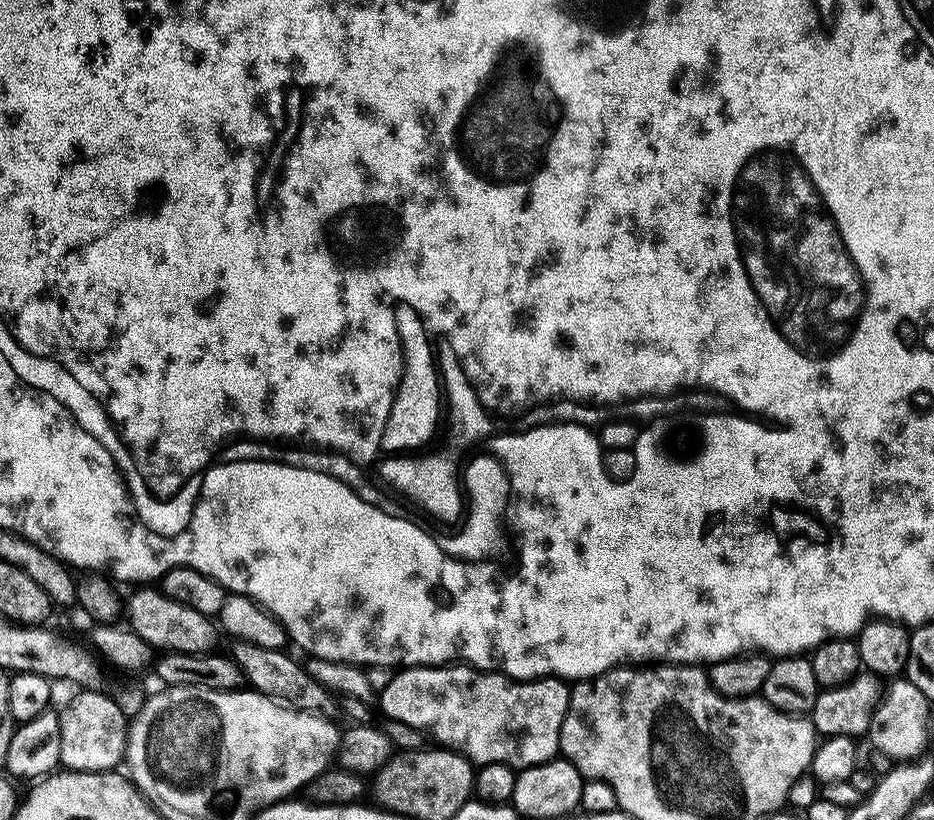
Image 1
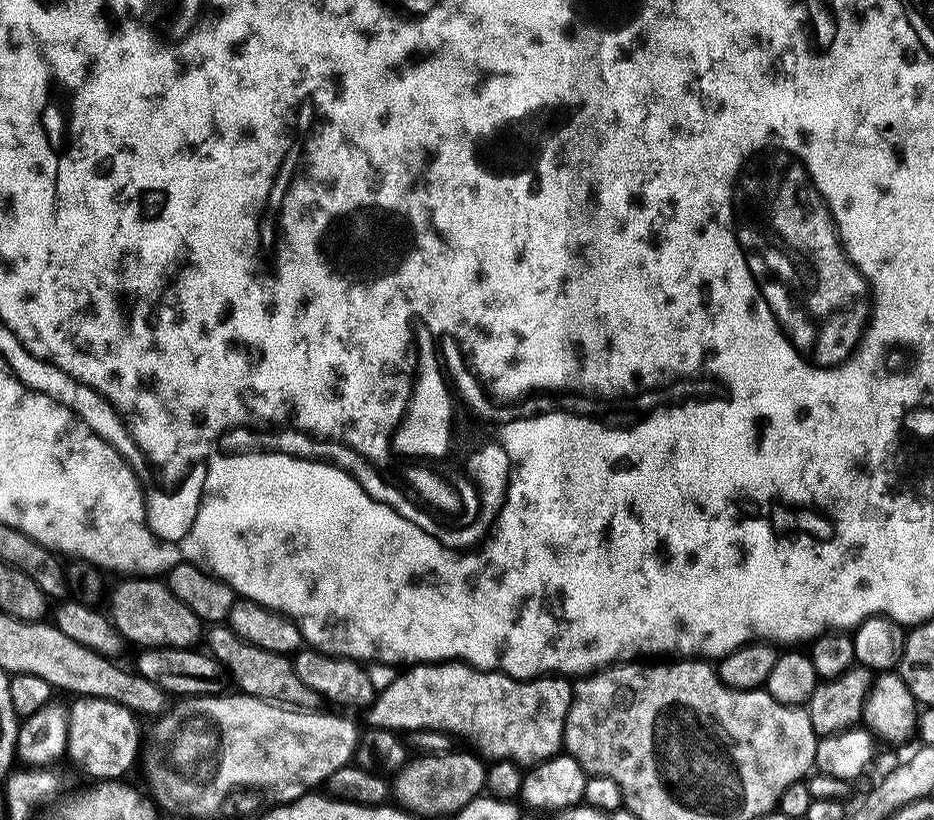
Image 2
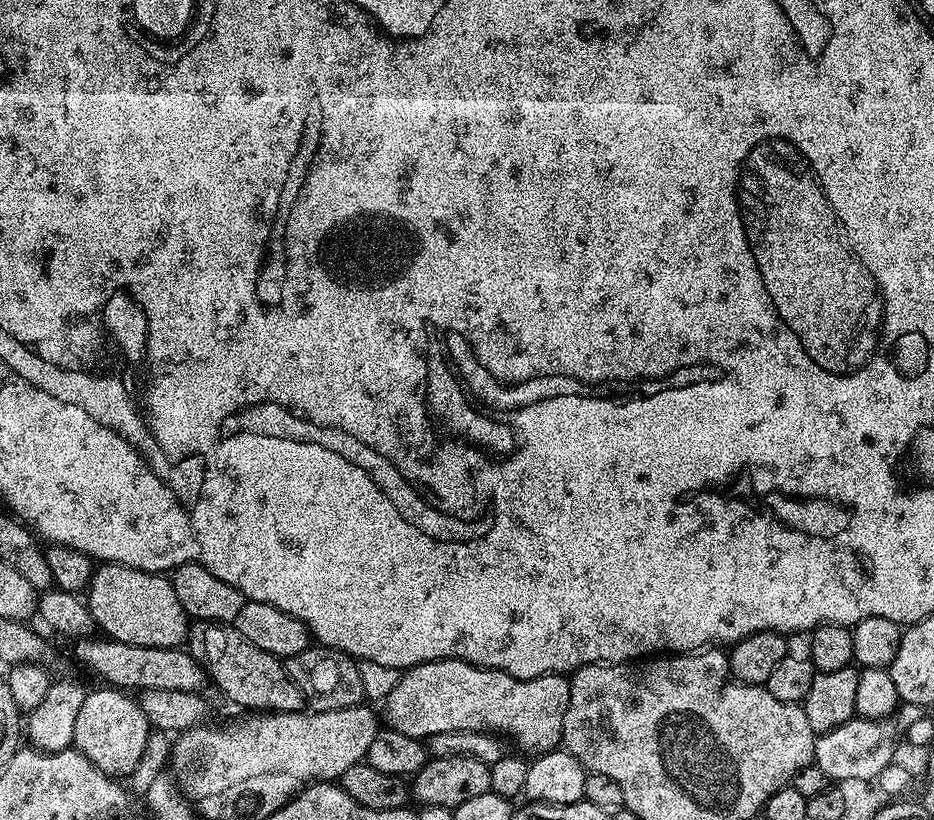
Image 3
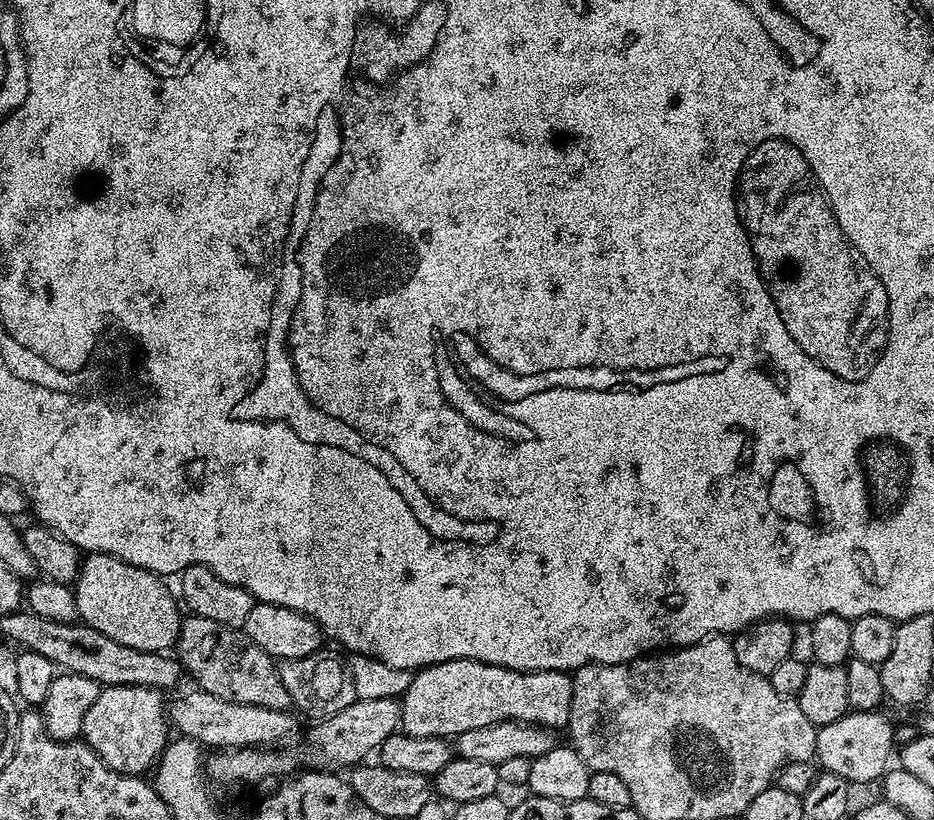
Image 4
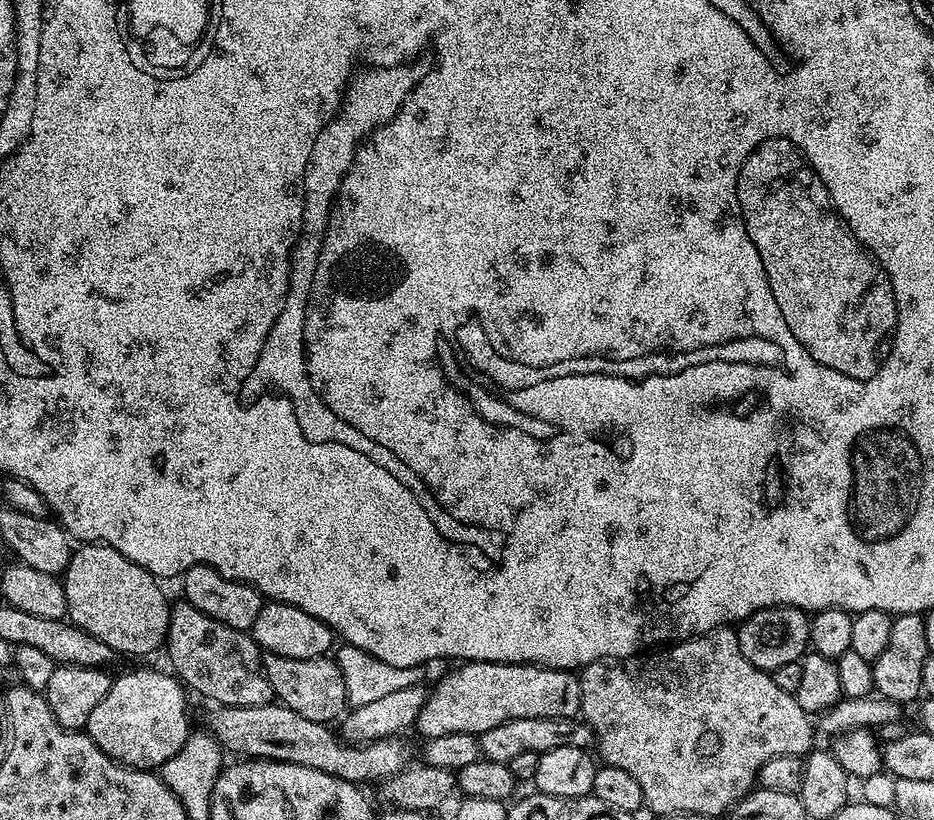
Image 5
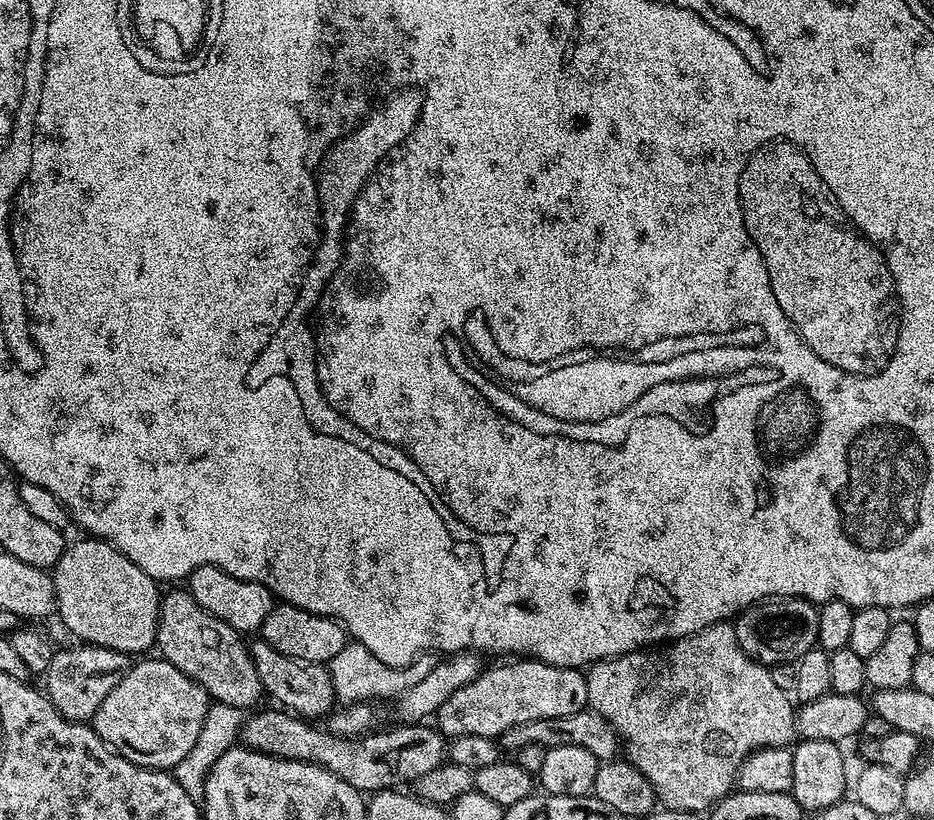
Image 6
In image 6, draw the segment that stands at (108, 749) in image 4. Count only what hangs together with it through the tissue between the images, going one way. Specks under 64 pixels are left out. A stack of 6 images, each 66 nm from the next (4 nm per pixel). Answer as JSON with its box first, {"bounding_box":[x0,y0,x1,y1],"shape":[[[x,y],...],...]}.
{"bounding_box":[90,658,210,770],"shape":[[[148,658],[137,659],[133,663],[132,669],[126,674],[126,678],[122,678],[122,682],[118,682],[118,686],[114,686],[114,690],[110,690],[110,694],[106,694],[106,699],[102,701],[102,706],[98,706],[98,710],[92,715],[90,723],[92,729],[98,734],[98,738],[102,738],[102,742],[106,742],[122,758],[126,758],[143,768],[174,770],[178,766],[178,762],[182,762],[182,758],[186,758],[186,754],[190,754],[190,749],[194,747],[194,741],[198,739],[198,733],[202,731],[202,722],[206,722],[206,714],[210,707],[210,697],[203,686],[194,682],[186,674],[182,674],[182,670],[178,670],[178,666],[174,666],[170,661],[163,658],[155,658],[156,660],[144,659]]]}

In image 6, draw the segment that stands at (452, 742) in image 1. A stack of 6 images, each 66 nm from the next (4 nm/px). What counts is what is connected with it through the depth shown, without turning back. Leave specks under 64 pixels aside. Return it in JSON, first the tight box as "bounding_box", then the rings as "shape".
{"bounding_box":[434,658,588,738],"shape":[[[520,658],[515,662],[516,664],[504,664],[508,662],[500,662],[497,668],[492,666],[485,667],[484,671],[480,673],[478,678],[474,678],[474,682],[466,682],[466,686],[462,686],[462,690],[454,690],[454,694],[450,694],[450,698],[446,698],[446,702],[442,702],[442,706],[437,710],[434,717],[434,724],[437,729],[445,737],[451,738],[454,736],[465,736],[466,734],[478,734],[479,736],[491,736],[499,738],[504,731],[510,730],[511,727],[518,726],[522,723],[528,723],[531,720],[544,718],[562,718],[564,715],[578,714],[579,711],[588,708],[588,678],[581,669],[578,668],[559,668],[553,664],[543,664],[540,660],[531,658]]]}

